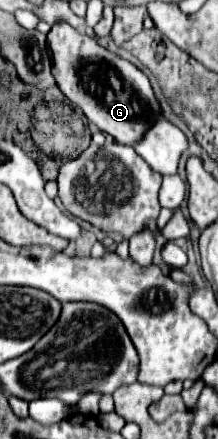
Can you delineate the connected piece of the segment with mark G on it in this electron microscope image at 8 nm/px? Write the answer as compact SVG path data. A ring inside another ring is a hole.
M58 23L48 33L48 49L52 53L52 75L60 91L84 111L90 123L110 133L118 143L134 145L146 133L146 127L160 117L160 105L148 77L130 61L100 47L86 33L80 35L68 23Z

